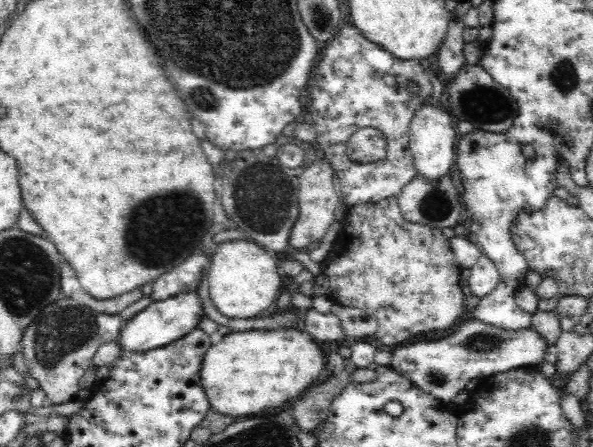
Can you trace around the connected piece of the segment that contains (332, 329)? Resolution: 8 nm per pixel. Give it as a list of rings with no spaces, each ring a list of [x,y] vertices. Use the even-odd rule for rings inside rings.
[[[313,308],[308,309],[304,319],[306,332],[316,342],[341,342],[347,338],[342,330],[338,317],[332,314],[322,314]]]

